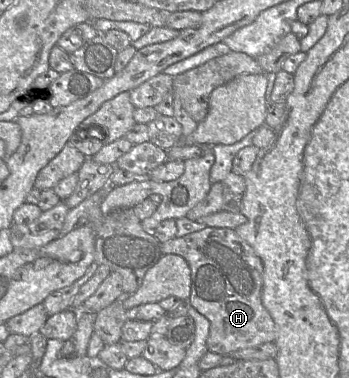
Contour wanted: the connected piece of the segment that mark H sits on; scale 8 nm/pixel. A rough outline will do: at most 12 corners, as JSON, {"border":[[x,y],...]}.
{"border":[[234,229],[161,243],[191,269],[208,351],[275,342],[262,263]]}

